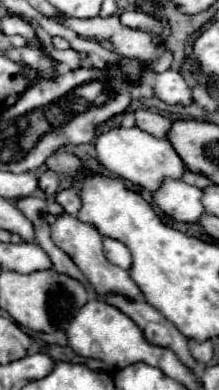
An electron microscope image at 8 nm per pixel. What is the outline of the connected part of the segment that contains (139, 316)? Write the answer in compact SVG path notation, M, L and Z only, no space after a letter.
M116 294L104 296L104 302L116 306L128 318L132 318L136 322L136 326L142 330L146 342L150 342L154 346L170 348L188 368L194 368L194 360L190 356L186 336L182 336L178 332L178 328L170 320L166 320L156 308L152 308L148 302L144 302L144 300L132 302L132 300L126 300L124 296L116 296Z

